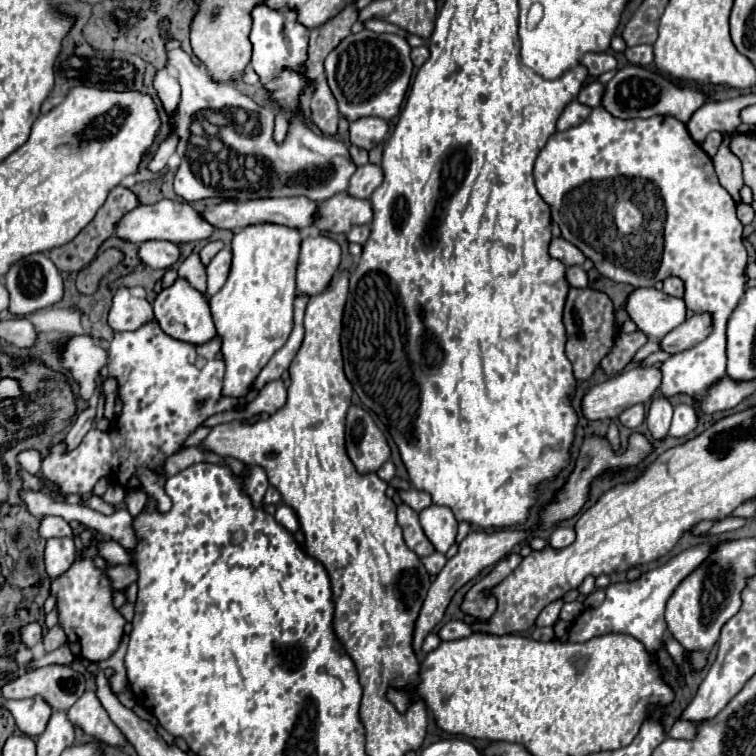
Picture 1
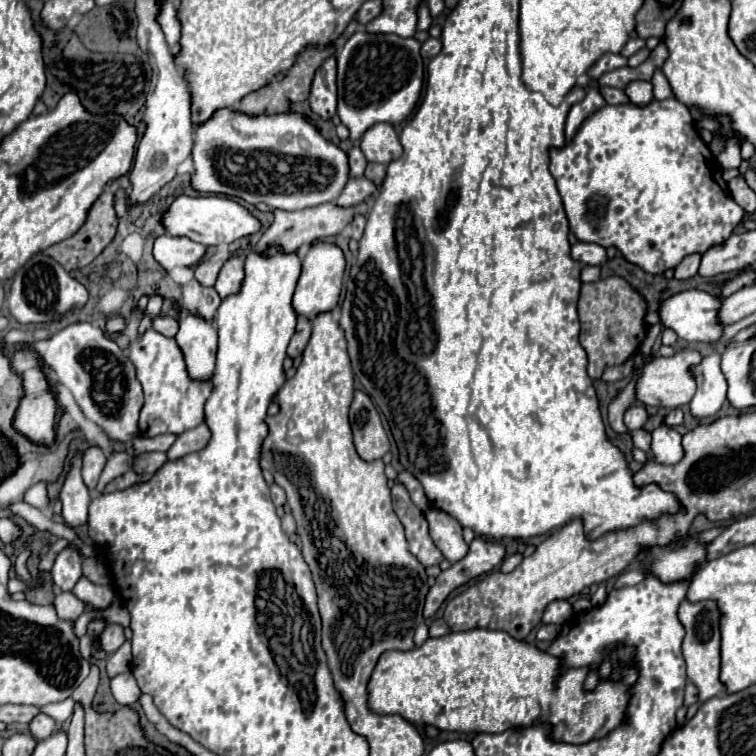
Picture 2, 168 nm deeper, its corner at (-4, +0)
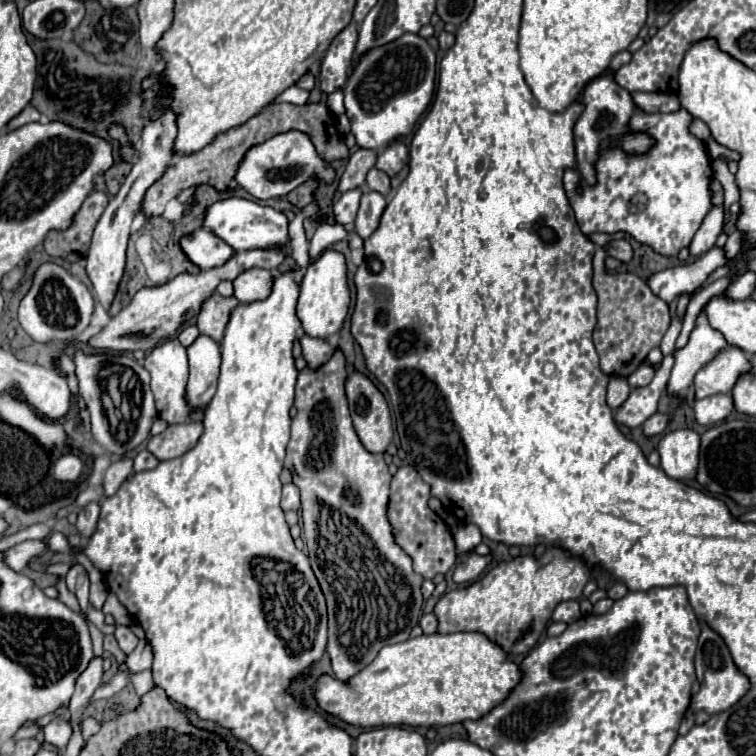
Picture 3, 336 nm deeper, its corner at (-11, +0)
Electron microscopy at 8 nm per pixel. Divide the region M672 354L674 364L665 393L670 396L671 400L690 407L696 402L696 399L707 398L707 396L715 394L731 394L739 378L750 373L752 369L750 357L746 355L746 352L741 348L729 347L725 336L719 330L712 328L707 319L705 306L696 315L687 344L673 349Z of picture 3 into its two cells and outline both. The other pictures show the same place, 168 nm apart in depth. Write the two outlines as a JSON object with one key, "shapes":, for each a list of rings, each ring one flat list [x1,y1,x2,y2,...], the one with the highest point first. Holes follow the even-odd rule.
{"shapes":[[[702,307,702,310,696,315,695,324,688,335,687,344,673,349,674,364,671,369,670,378,667,381,665,393,670,396,671,400,676,400,692,407,692,404,696,402,694,379,697,372,703,369,708,362,711,362,717,356,717,353,727,347,729,347,727,339,725,339,725,336,719,330,712,328,709,319,707,319,706,307]],[[724,348,697,372,694,379,696,399,731,394,739,378,750,373,751,369,750,357,741,348]]]}

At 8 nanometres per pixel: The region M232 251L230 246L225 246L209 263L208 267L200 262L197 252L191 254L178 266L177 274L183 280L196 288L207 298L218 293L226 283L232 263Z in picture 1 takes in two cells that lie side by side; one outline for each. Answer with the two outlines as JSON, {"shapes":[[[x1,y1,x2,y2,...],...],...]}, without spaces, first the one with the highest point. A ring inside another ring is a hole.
{"shapes":[[[225,246,206,267,207,298,218,293,226,283,232,263,232,251,230,246]],[[197,252,191,254,178,266,177,274,183,280,196,288,198,292,207,295,207,275,206,267,200,262,200,255]]]}

